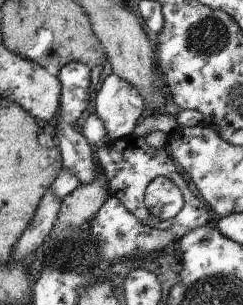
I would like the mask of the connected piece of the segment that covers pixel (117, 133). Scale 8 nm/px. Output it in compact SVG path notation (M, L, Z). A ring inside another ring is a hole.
M107 71L94 99L94 111L112 141L118 143L134 131L144 111L144 98L136 86Z

